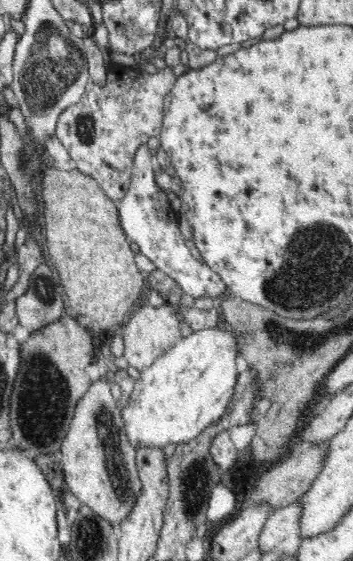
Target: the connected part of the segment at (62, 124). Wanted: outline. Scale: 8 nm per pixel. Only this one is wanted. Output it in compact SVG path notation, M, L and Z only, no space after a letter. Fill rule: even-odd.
M177 46L168 50L164 57L167 65L159 71L151 69L145 63L137 67L110 63L105 83L95 84L90 80L85 85L85 93L81 95L81 99L59 115L57 139L69 152L72 166L81 174L93 177L101 190L113 201L124 199L126 193L129 192L134 173L134 160L139 147L145 145L151 137L160 137L164 119L164 99L169 87L173 87L177 79L171 67L180 61L179 54Z

